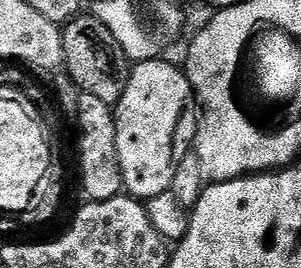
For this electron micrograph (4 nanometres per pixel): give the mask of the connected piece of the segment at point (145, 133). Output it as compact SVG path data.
M156 59L134 64L129 70L127 87L115 106L115 143L119 151L119 167L123 175L123 189L128 196L138 198L145 203L155 195L163 195L169 192L171 183L175 179L175 171L179 171L179 163L183 163L183 155L190 153L197 139L197 118L199 116L199 110L197 107L197 98L194 97L193 88L189 82L189 76L185 74L184 68L177 66L176 69L171 62L165 60L166 59Z

